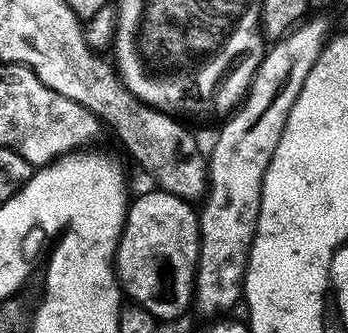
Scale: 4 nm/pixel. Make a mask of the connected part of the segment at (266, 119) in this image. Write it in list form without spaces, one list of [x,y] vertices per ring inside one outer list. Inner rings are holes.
[[[305,18],[265,50],[243,104],[223,120],[224,128],[216,135],[212,155],[210,151],[207,156],[208,189],[205,207],[198,211],[200,256],[194,288],[195,310],[204,315],[223,316],[220,315],[223,311],[241,302],[248,254],[262,205],[264,174],[274,157],[274,149],[278,149],[278,141],[282,141],[290,109],[298,101],[298,93],[330,35],[326,20],[312,18]]]

